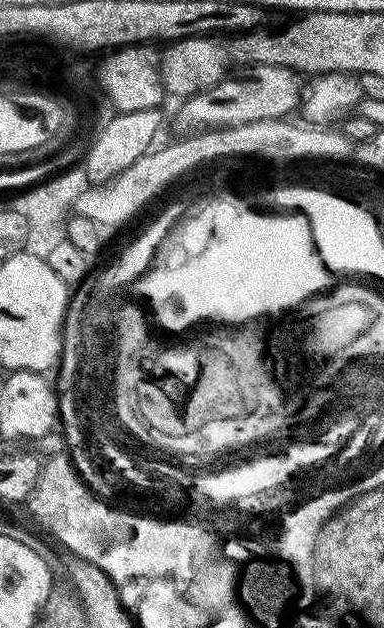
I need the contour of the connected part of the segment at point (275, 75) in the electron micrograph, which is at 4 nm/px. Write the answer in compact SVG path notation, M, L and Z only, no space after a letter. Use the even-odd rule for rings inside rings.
M259 64L248 66L240 79L228 77L222 79L218 85L200 95L192 95L182 104L181 109L191 112L192 124L203 123L211 128L214 123L229 123L242 120L245 124L260 124L271 115L271 105L287 105L288 108L299 107L301 92L305 83L299 79L300 72L292 67L283 67L280 64Z

